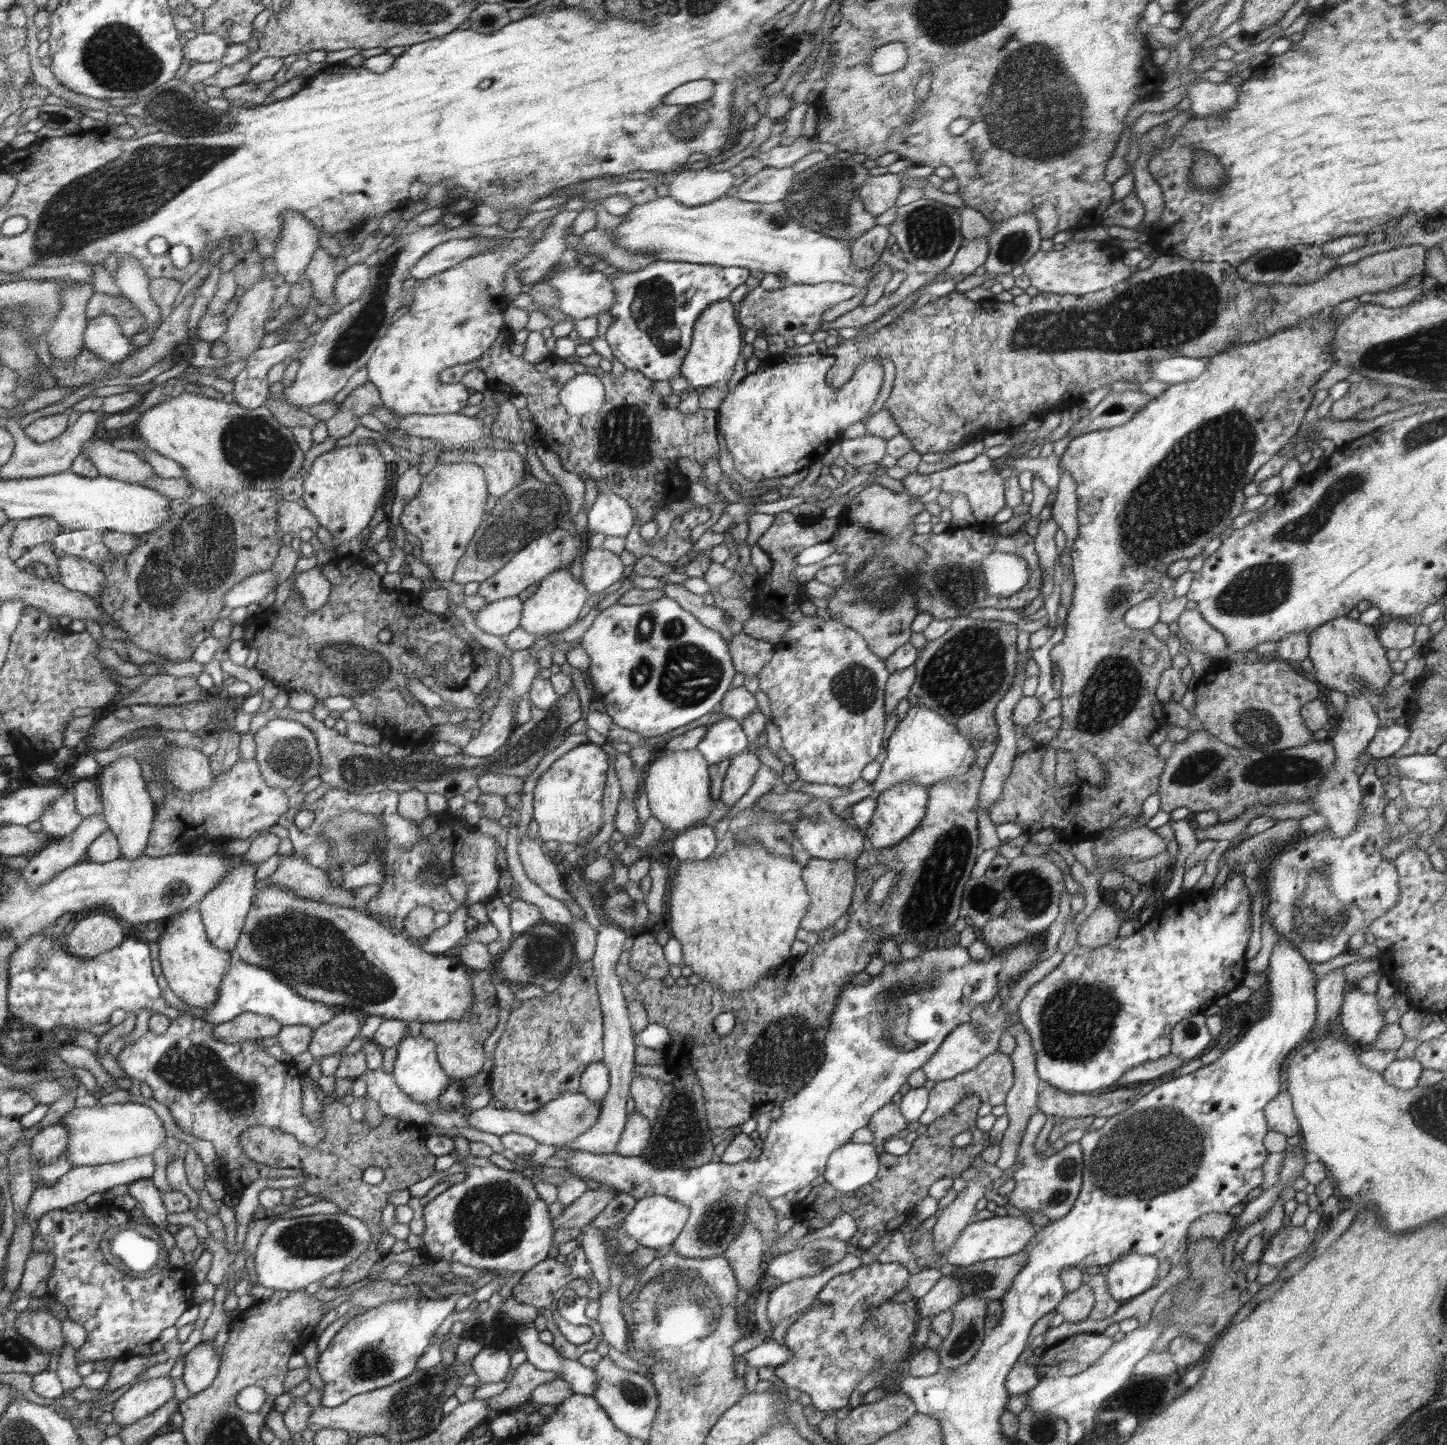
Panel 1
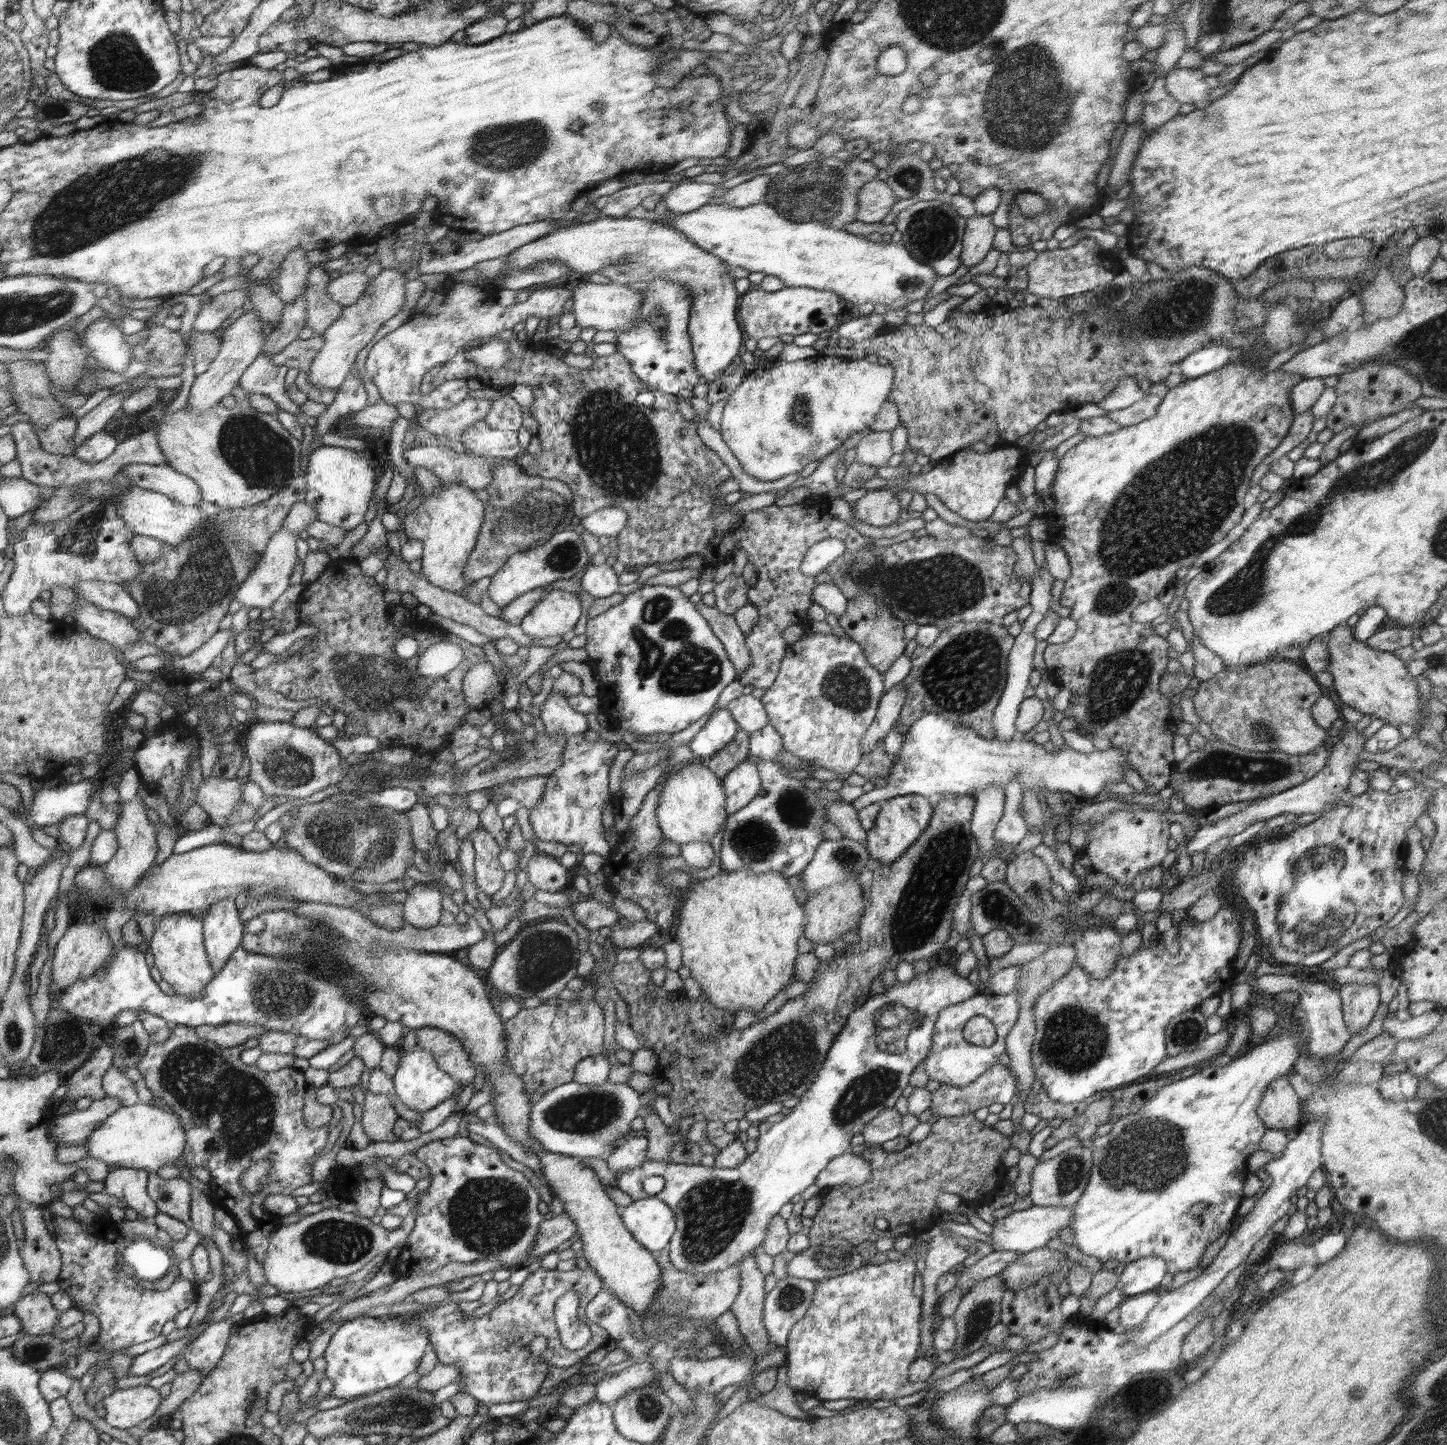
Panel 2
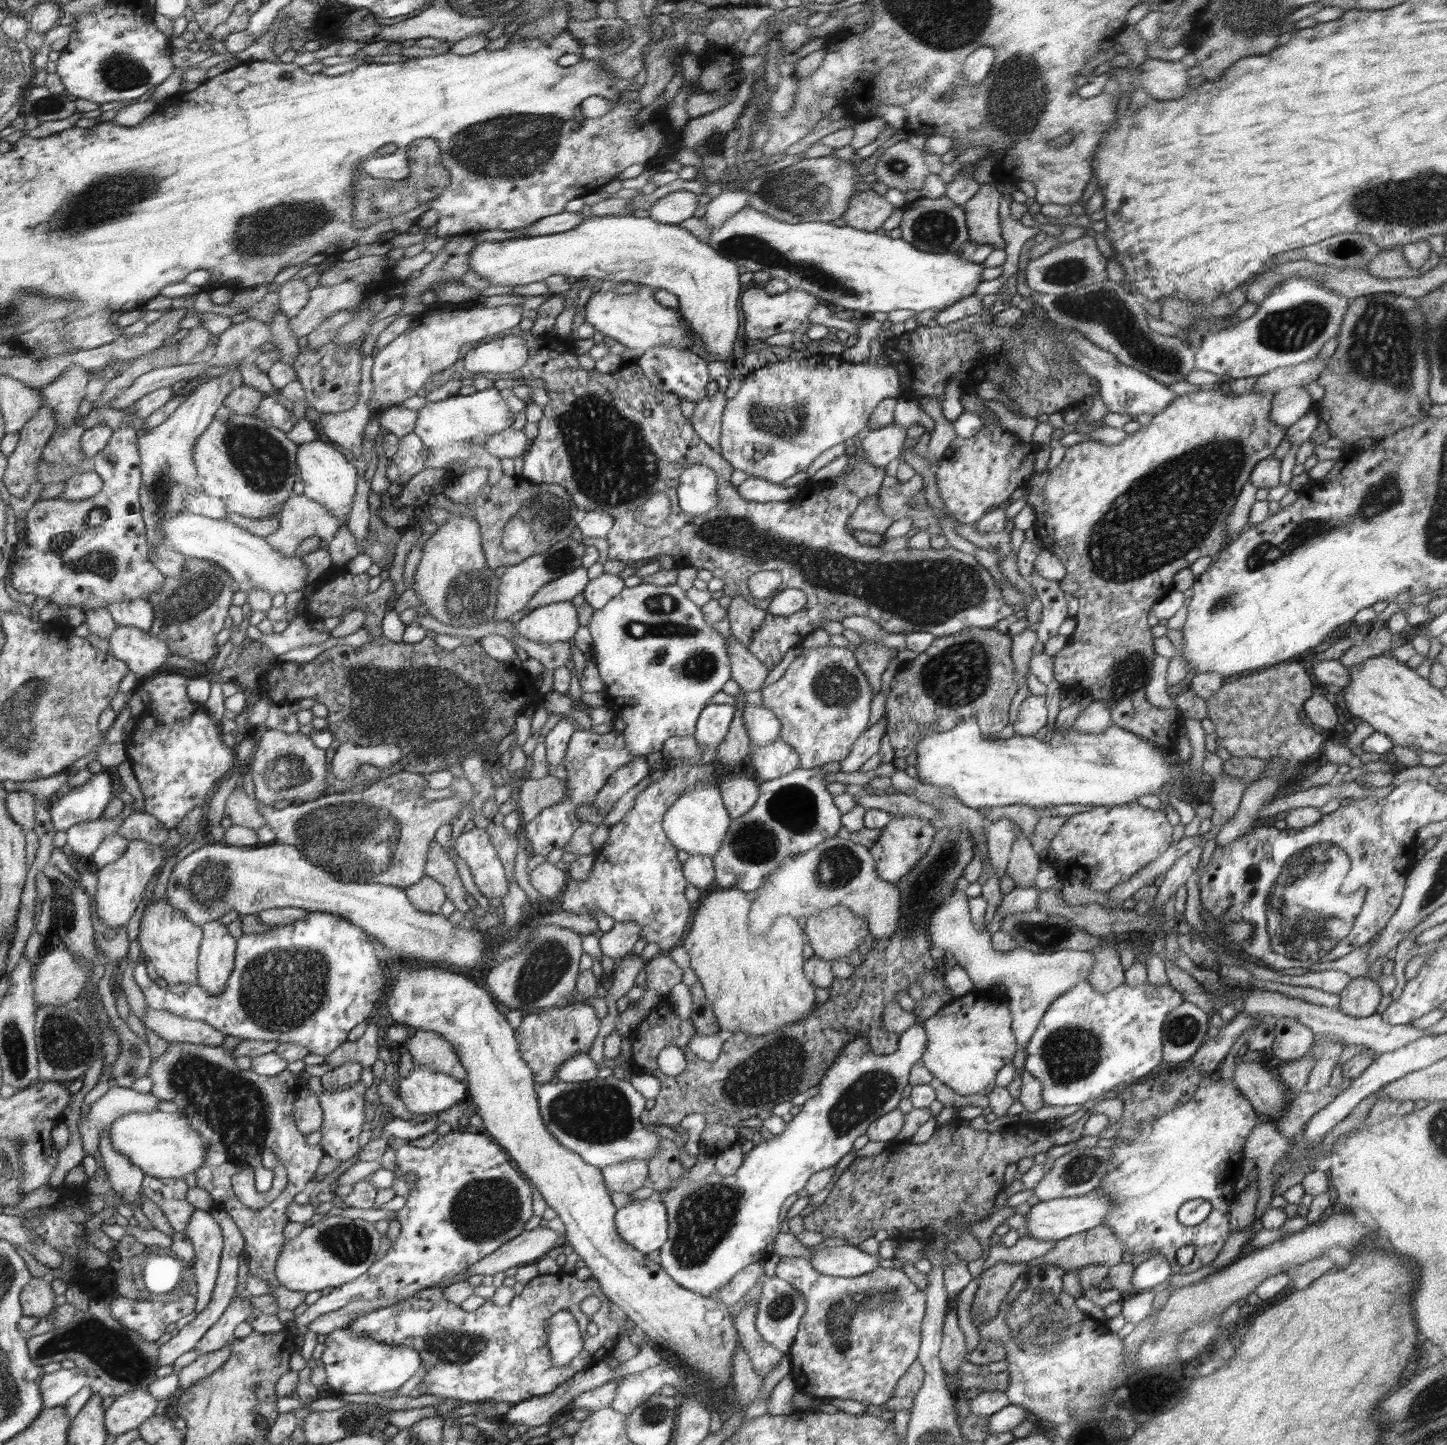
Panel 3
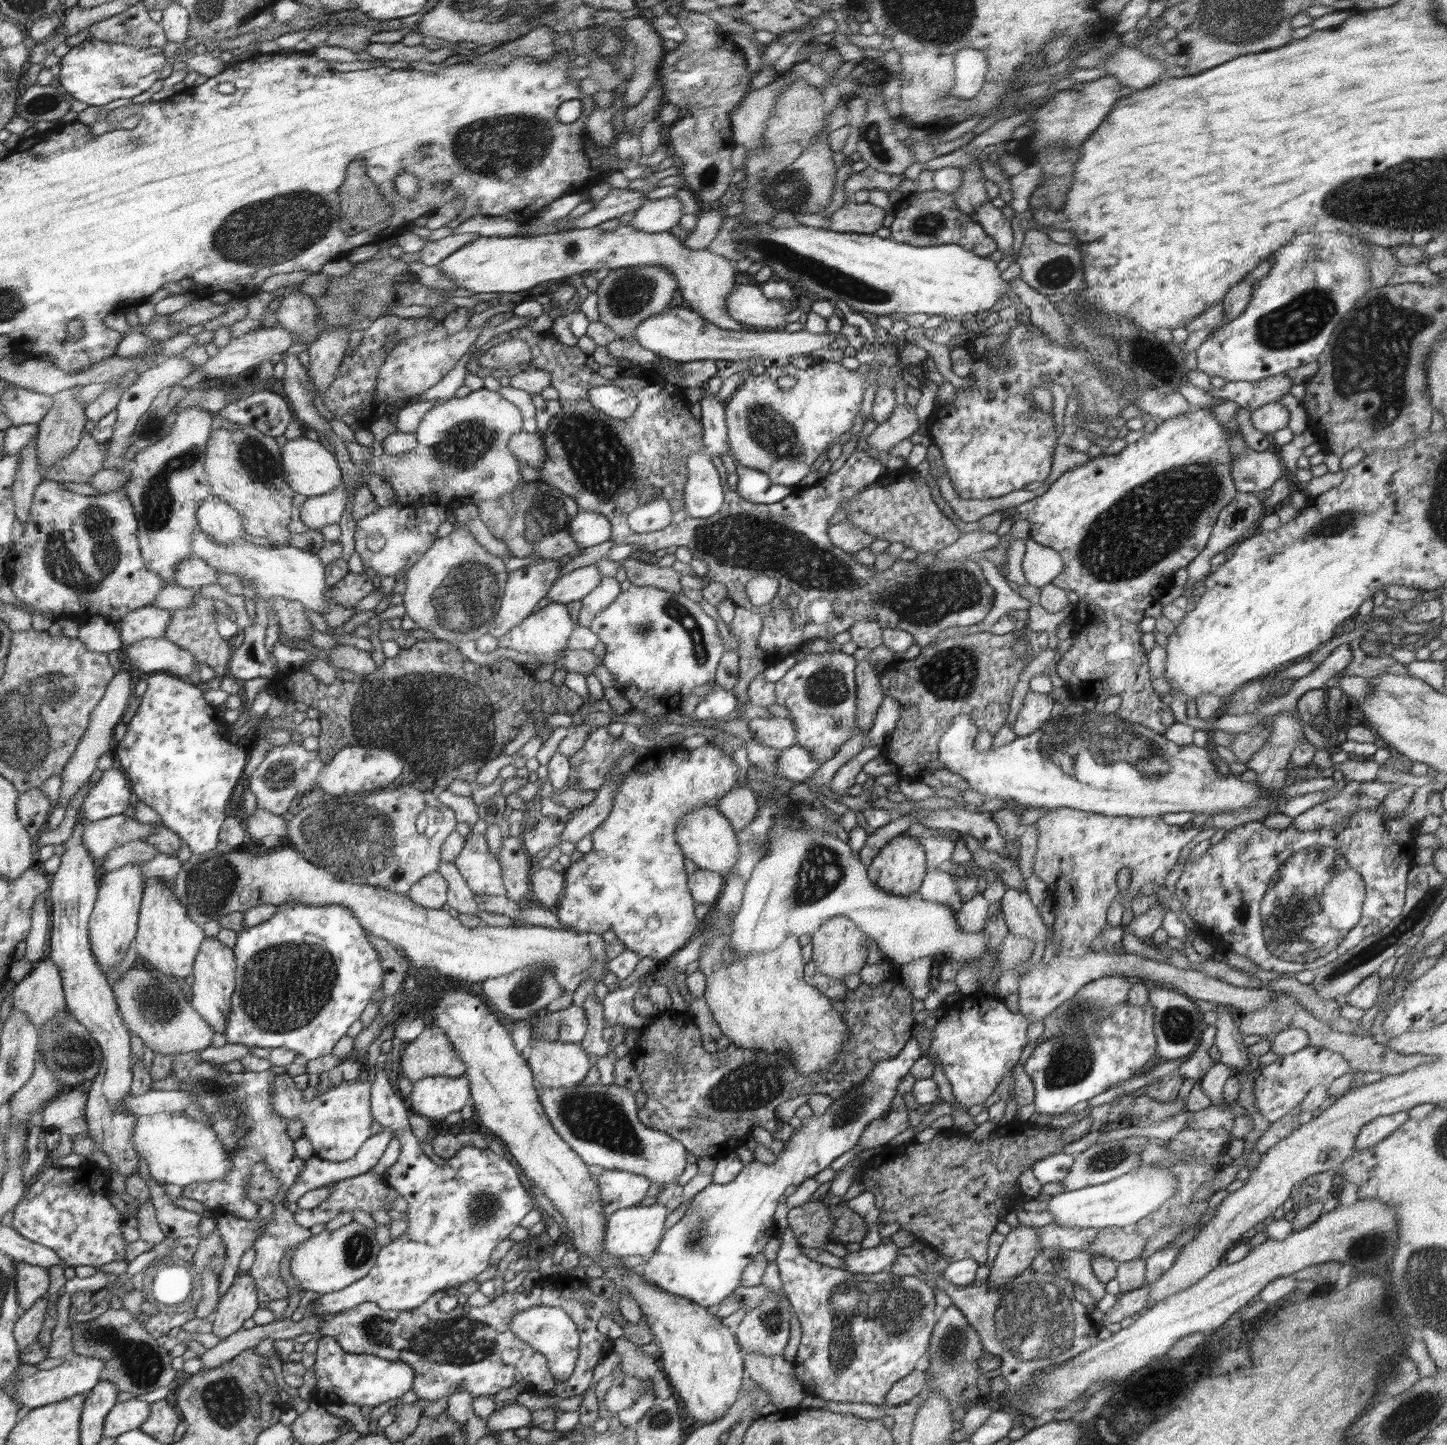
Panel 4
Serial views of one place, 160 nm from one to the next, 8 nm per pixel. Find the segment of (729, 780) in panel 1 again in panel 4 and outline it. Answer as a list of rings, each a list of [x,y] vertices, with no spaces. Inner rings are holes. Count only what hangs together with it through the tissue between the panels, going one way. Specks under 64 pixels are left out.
[[[745,785],[728,792],[716,807],[735,830],[742,830],[757,818],[760,803],[757,793]]]

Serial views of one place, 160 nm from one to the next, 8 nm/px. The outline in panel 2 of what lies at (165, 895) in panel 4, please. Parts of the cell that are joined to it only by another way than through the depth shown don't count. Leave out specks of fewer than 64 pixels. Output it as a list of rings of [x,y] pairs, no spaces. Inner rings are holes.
[[[190,913],[164,915],[156,924],[152,938],[146,944],[154,956],[154,966],[178,994],[201,997],[205,986],[214,978],[208,952],[205,951],[204,924]]]

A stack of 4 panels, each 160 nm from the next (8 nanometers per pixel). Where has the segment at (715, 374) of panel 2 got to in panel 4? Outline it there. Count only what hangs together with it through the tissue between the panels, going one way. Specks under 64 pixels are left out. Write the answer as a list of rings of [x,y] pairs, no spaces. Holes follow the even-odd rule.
[[[632,225],[620,226],[612,231],[600,231],[594,228],[574,229],[567,232],[537,235],[535,237],[512,236],[510,238],[478,237],[466,246],[459,248],[448,258],[444,258],[438,266],[440,271],[456,283],[458,289],[470,292],[522,292],[530,290],[543,282],[568,281],[574,274],[587,275],[601,268],[616,270],[616,268],[632,268],[632,266],[662,266],[666,268],[676,284],[678,284],[679,302],[700,313],[707,321],[719,327],[733,331],[749,329],[745,324],[732,320],[725,310],[725,298],[730,290],[734,290],[734,270],[732,262],[721,255],[716,255],[708,249],[690,250],[683,245],[683,241],[674,237],[670,231],[646,234]]]

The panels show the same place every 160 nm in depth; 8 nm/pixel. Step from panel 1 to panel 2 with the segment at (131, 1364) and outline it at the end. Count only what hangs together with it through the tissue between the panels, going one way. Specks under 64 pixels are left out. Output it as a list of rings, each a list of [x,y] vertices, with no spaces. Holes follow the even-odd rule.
[[[208,1311],[205,1319],[201,1321],[196,1328],[188,1328],[189,1333],[183,1338],[174,1342],[167,1342],[158,1348],[154,1348],[144,1354],[135,1356],[135,1358],[133,1358],[133,1365],[130,1367],[130,1373],[128,1373],[128,1376],[139,1377],[150,1375],[150,1373],[164,1366],[164,1364],[168,1364],[172,1358],[176,1358],[178,1353],[187,1346],[186,1344],[188,1344],[193,1332],[197,1332],[197,1330],[201,1330],[201,1328],[203,1328],[203,1324],[211,1318],[212,1313],[212,1311]]]

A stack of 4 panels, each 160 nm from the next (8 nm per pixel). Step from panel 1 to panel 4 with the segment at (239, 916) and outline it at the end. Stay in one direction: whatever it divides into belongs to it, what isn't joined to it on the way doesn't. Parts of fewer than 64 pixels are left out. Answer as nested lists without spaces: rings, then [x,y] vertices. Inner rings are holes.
[[[215,936],[207,938],[198,951],[196,962],[193,964],[194,983],[189,988],[193,996],[193,1005],[202,1017],[218,1034],[225,1034],[227,1020],[232,1011],[231,999],[236,990],[237,959],[232,948],[222,944]]]

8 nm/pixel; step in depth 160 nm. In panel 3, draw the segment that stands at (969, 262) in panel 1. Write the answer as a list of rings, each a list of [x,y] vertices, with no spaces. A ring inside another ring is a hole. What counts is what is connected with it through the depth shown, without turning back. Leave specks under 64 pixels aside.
[[[994,183],[982,184],[968,203],[962,207],[966,212],[965,224],[971,241],[994,245],[996,249],[1005,247],[999,219],[999,202],[1002,196]]]

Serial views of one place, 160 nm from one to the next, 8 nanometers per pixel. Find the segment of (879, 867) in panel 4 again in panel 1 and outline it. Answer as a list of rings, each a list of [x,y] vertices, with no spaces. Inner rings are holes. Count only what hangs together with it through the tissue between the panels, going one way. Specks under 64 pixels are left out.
[[[911,782],[895,784],[892,788],[883,792],[883,794],[876,798],[876,814],[873,816],[870,826],[864,830],[869,844],[877,849],[888,848],[895,846],[902,839],[913,834],[913,830],[924,818],[928,797],[928,789]]]

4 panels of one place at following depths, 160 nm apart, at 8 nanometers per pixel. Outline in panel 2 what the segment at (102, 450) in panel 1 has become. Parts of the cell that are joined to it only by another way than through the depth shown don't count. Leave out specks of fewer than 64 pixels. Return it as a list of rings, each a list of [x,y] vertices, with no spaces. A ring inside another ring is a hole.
[[[127,464],[120,472],[124,473],[134,486],[165,493],[178,504],[197,505],[199,500],[203,499],[203,492],[198,484],[176,472],[170,464]]]

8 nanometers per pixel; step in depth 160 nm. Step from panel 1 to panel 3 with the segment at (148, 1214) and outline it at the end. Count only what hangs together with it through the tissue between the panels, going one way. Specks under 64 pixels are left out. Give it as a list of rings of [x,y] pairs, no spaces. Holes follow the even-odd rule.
[[[108,1129],[102,1130],[102,1134],[100,1134],[98,1152],[102,1156],[102,1164],[111,1188],[120,1194],[122,1199],[141,1207],[141,1202],[139,1202],[140,1191],[146,1174],[137,1165],[134,1165],[128,1157],[112,1148]]]

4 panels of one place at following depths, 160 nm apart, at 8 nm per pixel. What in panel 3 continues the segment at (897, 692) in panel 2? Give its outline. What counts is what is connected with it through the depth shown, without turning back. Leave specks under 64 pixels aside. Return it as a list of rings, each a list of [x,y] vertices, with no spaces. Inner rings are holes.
[[[883,717],[874,726],[866,728],[861,738],[853,745],[850,754],[840,761],[840,771],[852,774],[873,758],[880,750],[886,726],[887,719]]]

